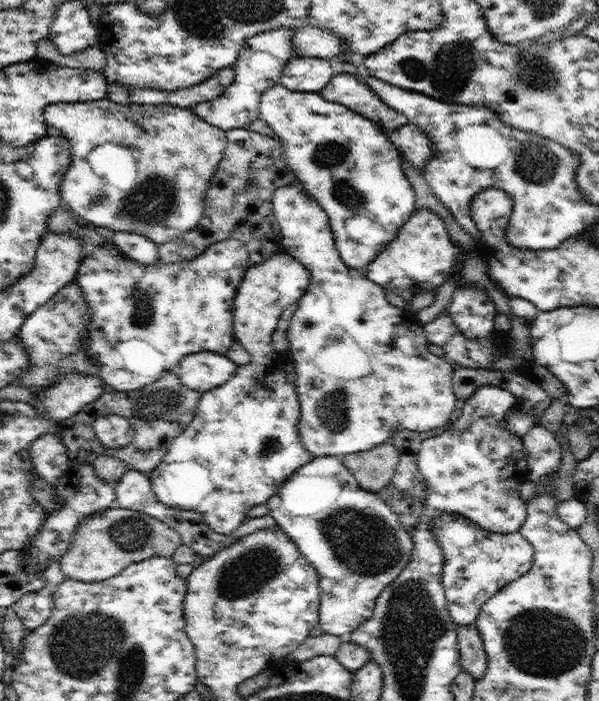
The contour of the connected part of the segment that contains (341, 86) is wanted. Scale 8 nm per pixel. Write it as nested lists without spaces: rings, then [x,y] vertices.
[[[337,72],[330,82],[319,91],[319,94],[328,102],[350,108],[363,118],[374,122],[385,135],[390,130],[396,130],[408,124],[408,118],[396,110],[386,106],[374,91],[360,80],[354,73]]]

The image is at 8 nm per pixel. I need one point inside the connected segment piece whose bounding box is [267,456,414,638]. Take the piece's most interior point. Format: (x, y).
(351, 536)

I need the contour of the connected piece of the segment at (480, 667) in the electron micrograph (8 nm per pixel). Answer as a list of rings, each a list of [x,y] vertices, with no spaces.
[[[457,625],[457,642],[461,656],[461,668],[469,672],[476,681],[482,680],[487,671],[487,654],[482,637],[475,625]]]

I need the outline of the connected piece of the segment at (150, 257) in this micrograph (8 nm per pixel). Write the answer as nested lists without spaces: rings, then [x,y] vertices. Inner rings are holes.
[[[111,231],[113,232],[114,236],[112,236],[112,241],[117,249],[122,253],[125,254],[128,258],[135,260],[136,262],[142,263],[156,263],[159,260],[158,254],[158,245],[155,242],[150,241],[150,239],[146,238],[146,236],[142,236],[136,233],[130,233],[129,231]]]

